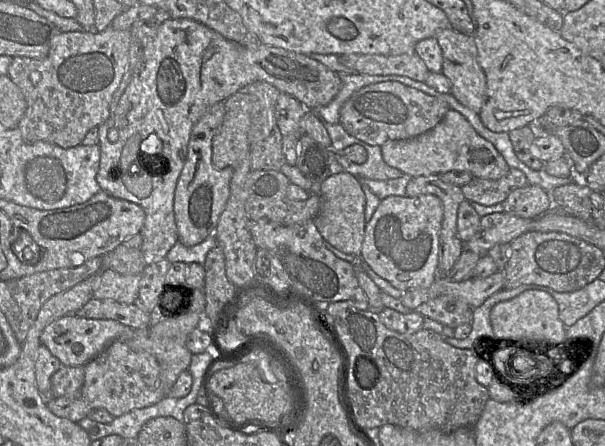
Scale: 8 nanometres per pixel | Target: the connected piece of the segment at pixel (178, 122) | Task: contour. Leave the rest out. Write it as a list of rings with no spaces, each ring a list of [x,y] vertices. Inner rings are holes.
[[[168,19],[149,38],[116,109],[98,127],[100,162],[96,175],[101,191],[135,203],[144,210],[145,221],[139,234],[142,237],[140,250],[146,265],[166,258],[178,241],[174,195],[185,164],[193,126],[213,105],[224,102],[246,85],[258,80],[267,81],[280,92],[294,96],[307,109],[328,104],[337,95],[342,84],[338,72],[311,55],[271,46],[258,40],[247,44],[230,41],[191,19]],[[112,128],[118,131],[116,142],[108,140],[108,132]],[[150,134],[156,134],[161,140],[160,156],[164,159],[160,164],[150,164],[144,159],[149,164],[145,167],[147,173],[152,172],[154,177],[151,194],[141,199],[124,185],[119,163],[122,148],[129,139],[141,138],[142,142]]]

